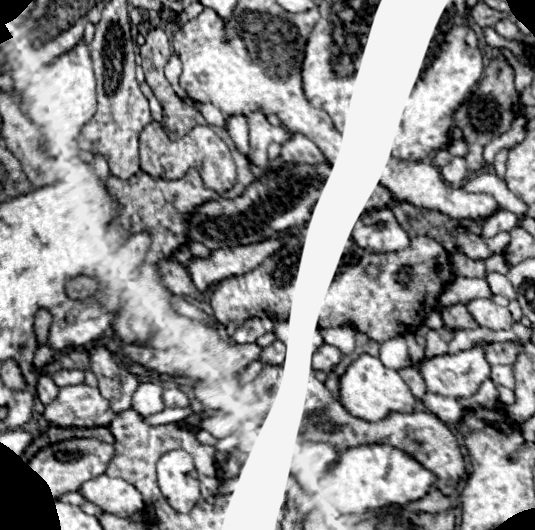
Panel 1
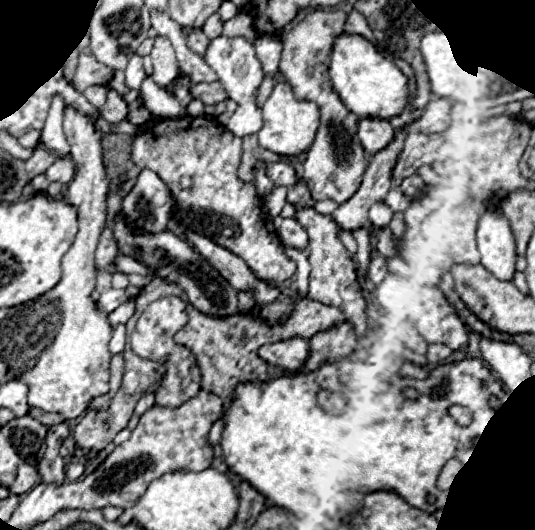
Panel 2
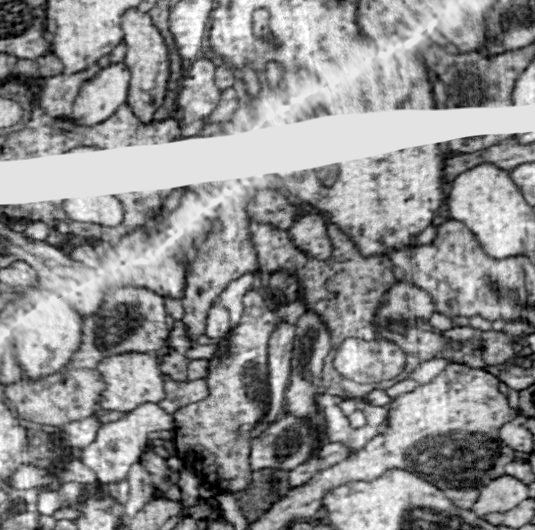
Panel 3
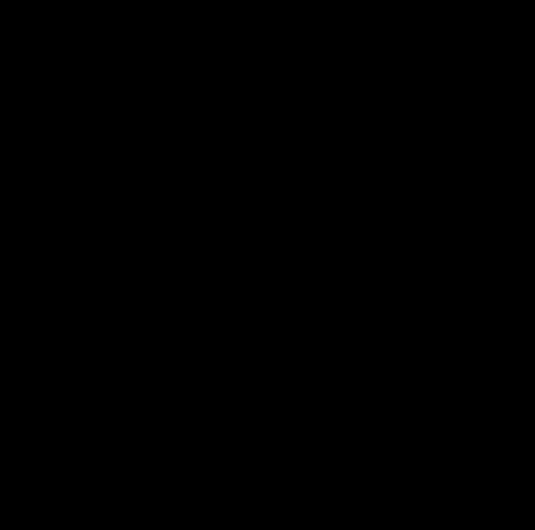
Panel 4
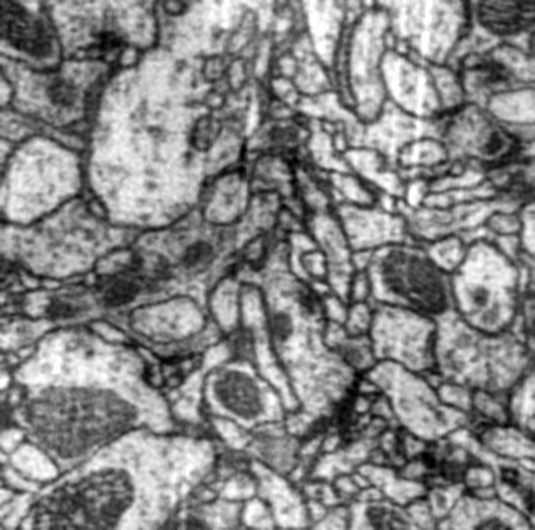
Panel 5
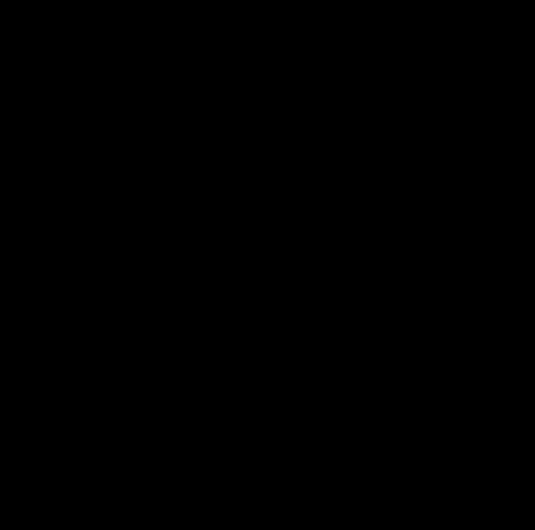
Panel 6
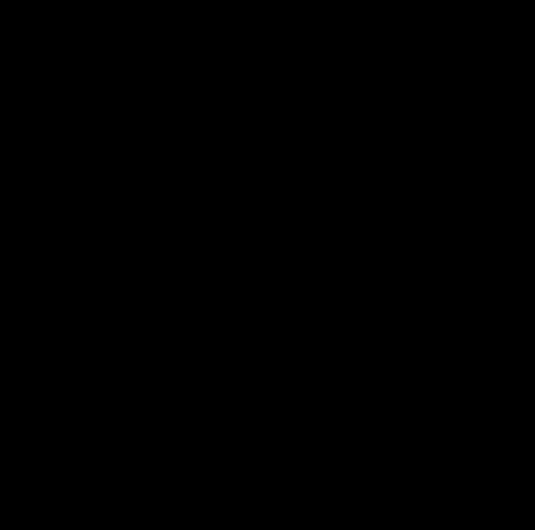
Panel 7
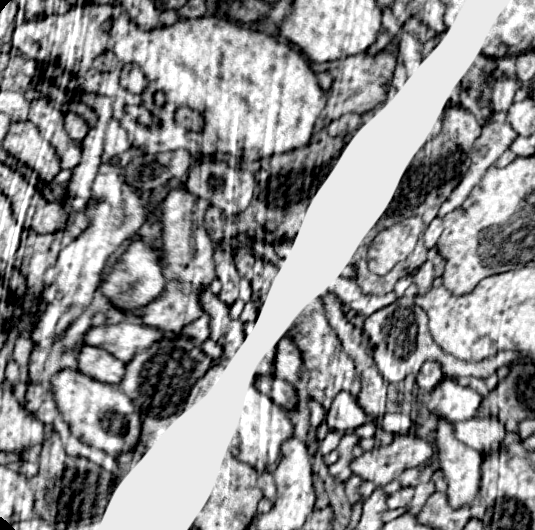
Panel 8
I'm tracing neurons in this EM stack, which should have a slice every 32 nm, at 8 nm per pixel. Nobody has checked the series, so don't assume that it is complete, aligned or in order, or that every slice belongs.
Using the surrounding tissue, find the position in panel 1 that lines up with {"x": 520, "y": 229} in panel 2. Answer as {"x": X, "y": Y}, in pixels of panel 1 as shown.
{"x": 114, "y": 525}

